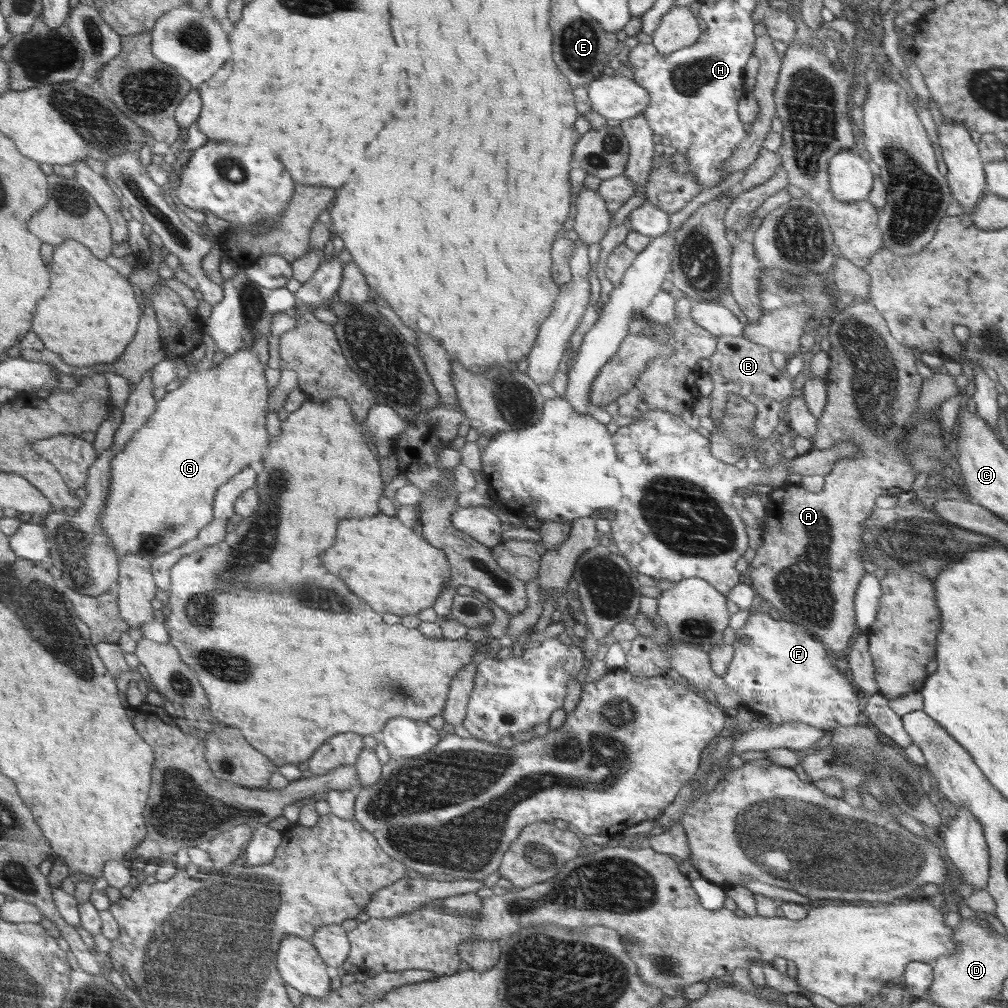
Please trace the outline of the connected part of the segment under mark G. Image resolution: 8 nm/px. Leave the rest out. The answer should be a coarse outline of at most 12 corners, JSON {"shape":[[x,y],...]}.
{"shape":[[244,348],[190,373],[112,459],[99,523],[152,562],[269,446]]}

